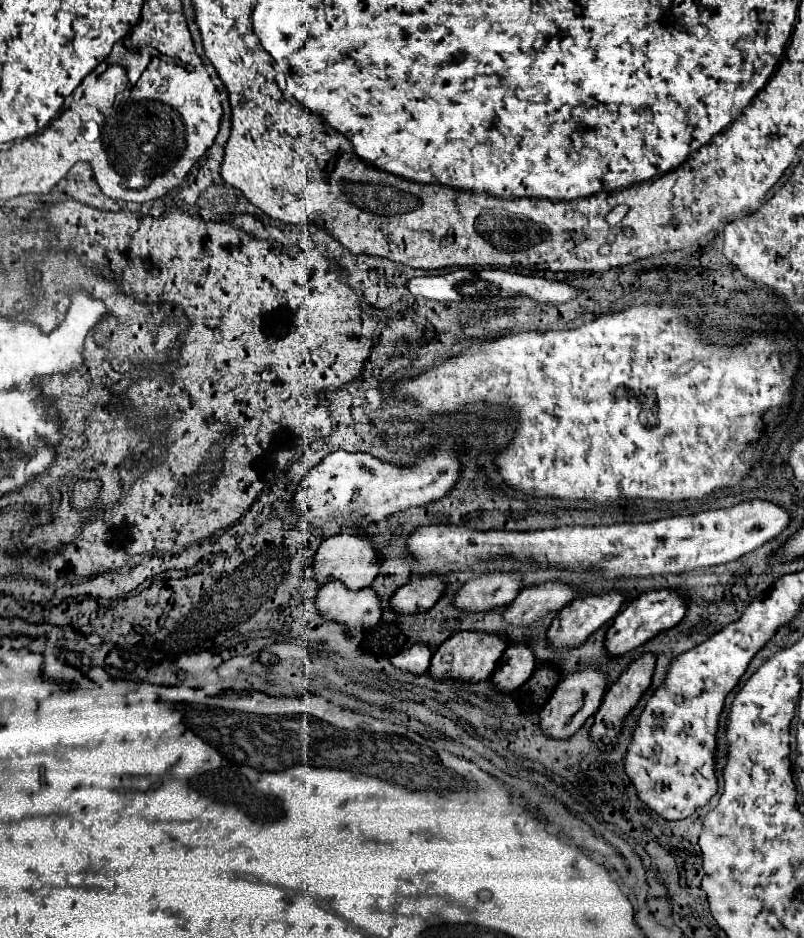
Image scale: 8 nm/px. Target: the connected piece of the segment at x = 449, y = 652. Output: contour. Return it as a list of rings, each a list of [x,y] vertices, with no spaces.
[[[481,631],[455,633],[453,637],[449,637],[445,643],[441,643],[433,651],[429,675],[437,681],[449,681],[449,679],[469,681],[469,683],[485,681],[493,673],[493,669],[495,669],[499,657],[503,655],[505,647],[507,647],[507,639],[501,637],[501,635],[491,635],[491,633],[481,633]]]

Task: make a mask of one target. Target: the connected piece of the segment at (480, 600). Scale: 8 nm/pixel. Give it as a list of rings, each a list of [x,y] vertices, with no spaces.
[[[519,571],[481,573],[455,591],[451,605],[467,613],[493,611],[497,607],[505,607],[517,597],[519,581],[521,581]]]

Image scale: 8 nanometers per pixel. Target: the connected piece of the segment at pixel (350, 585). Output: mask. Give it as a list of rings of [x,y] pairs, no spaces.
[[[343,529],[339,535],[329,537],[321,543],[311,561],[311,567],[307,567],[305,571],[305,579],[307,583],[315,581],[319,585],[325,585],[329,581],[341,581],[349,591],[361,591],[373,583],[379,569],[381,559],[377,559],[373,543],[369,539],[363,539],[359,535],[359,529]]]

